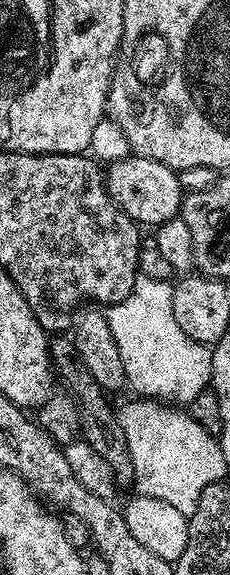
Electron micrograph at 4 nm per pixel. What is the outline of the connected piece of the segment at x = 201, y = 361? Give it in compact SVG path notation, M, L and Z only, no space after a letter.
M139 275L134 278L128 299L109 306L105 315L124 359L129 388L134 388L138 392L135 394L143 398L186 407L211 384L214 354L211 346L188 339L188 335L180 331L180 323L176 323L176 315L172 315L173 290L169 281Z

